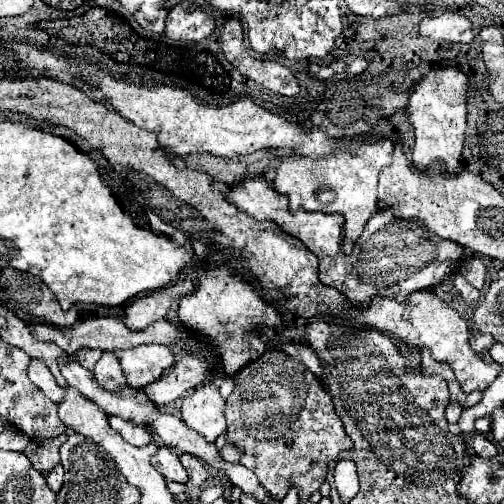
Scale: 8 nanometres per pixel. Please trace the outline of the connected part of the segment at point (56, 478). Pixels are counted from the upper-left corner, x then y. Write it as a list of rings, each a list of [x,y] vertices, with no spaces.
[[[57,464],[51,472],[47,472],[47,484],[53,492],[59,492],[63,486],[63,466]]]

